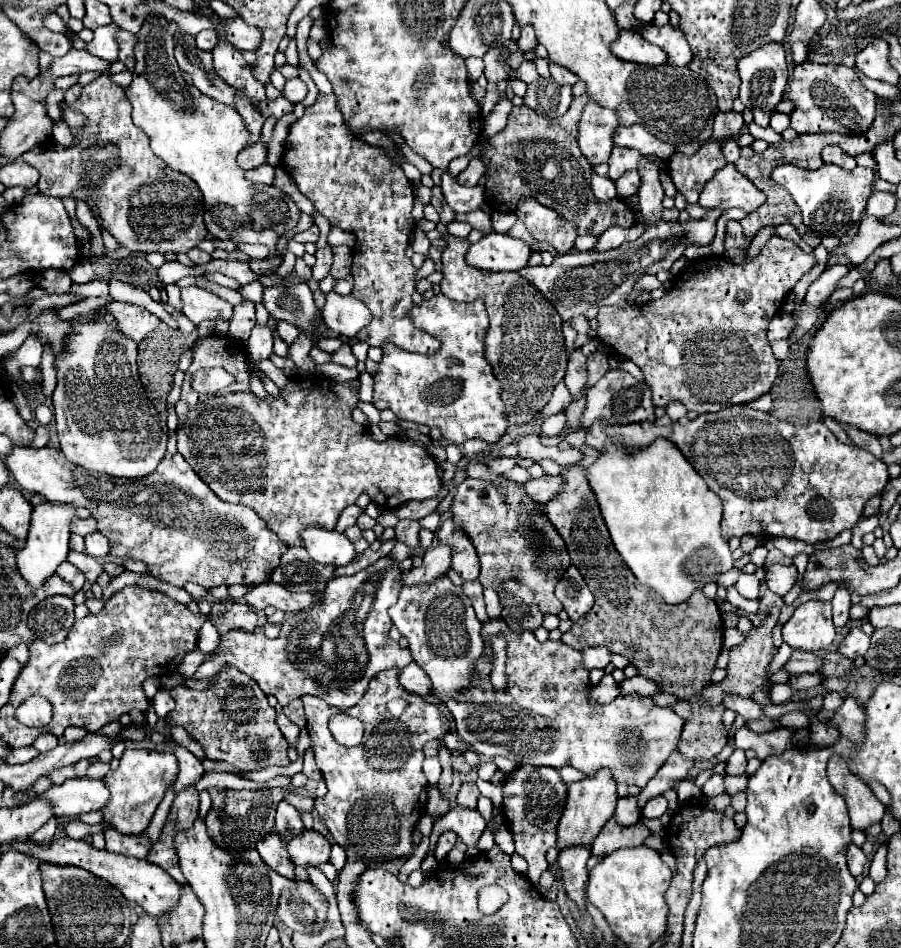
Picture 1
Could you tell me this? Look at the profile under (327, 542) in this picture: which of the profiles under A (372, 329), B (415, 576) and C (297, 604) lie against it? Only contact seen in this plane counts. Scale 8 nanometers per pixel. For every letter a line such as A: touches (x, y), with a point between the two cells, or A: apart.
A: apart
B: apart
C: apart

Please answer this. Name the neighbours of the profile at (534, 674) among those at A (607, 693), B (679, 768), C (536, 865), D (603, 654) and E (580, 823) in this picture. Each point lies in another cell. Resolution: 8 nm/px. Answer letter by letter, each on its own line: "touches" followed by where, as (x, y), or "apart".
A: touches (599, 703)
B: touches (658, 769)
C: touches (538, 765)
D: touches (582, 661)
E: touches (608, 770)

